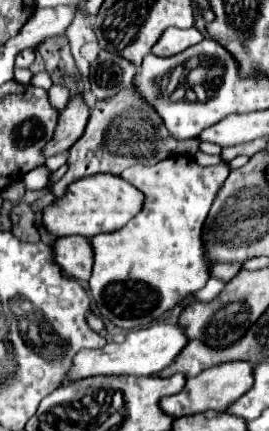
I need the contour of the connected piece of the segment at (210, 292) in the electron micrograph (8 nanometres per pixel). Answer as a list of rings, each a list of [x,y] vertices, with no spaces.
[[[211,276],[209,278],[209,282],[199,290],[199,292],[195,292],[195,300],[201,300],[201,302],[211,302],[213,298],[217,298],[219,294],[221,294],[221,290],[225,288],[225,280],[219,280],[219,278],[215,278],[215,276]]]

